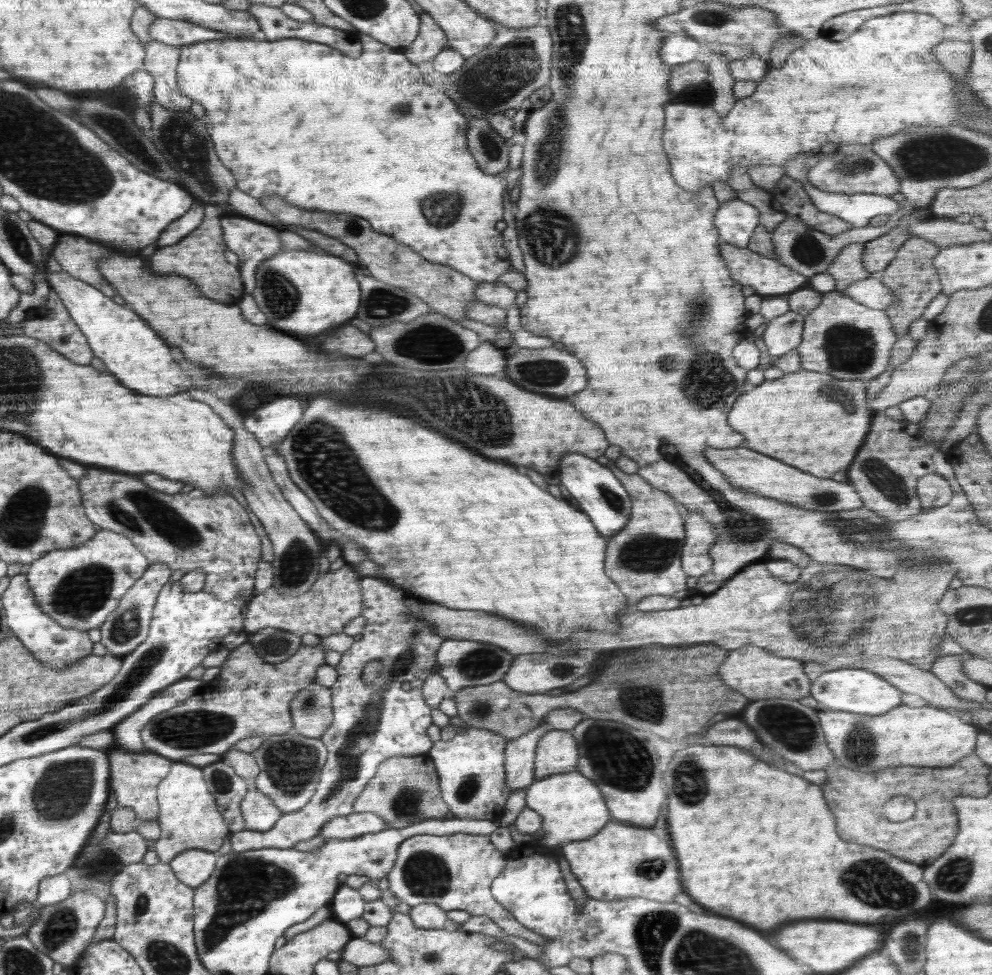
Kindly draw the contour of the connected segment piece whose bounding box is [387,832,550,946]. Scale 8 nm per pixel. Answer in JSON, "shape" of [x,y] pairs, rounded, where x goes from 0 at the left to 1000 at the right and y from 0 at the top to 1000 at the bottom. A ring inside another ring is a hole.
{"shape":[[[452,855],[448,857],[438,856],[419,856],[410,859],[401,869],[400,879],[395,892],[390,896],[392,912],[397,916],[399,921],[404,925],[408,925],[411,929],[419,929],[423,926],[438,926],[449,934],[453,933],[469,933],[475,939],[492,939],[511,958],[518,959],[522,962],[529,962],[546,970],[554,966],[551,960],[540,958],[530,951],[526,950],[505,927],[498,923],[495,916],[497,903],[506,894],[511,883],[511,877],[502,872],[496,866],[493,856],[468,855]]]}

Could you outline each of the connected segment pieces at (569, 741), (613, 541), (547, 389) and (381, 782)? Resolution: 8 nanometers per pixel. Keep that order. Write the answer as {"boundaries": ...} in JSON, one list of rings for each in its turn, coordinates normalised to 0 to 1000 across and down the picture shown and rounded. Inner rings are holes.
{"boundaries":[[[[554,747],[539,769],[539,789],[537,802],[557,794],[573,793],[582,790],[583,764],[575,750]]],[[[611,467],[602,474],[616,482],[635,508],[636,528],[630,542],[615,551],[611,561],[611,589],[631,610],[630,627],[636,627],[648,613],[665,610],[677,612],[692,604],[692,593],[688,579],[688,561],[691,552],[691,535],[683,516],[668,503],[659,501],[642,486],[632,486]]],[[[519,356],[511,361],[508,386],[527,399],[547,404],[552,407],[570,408],[591,398],[593,387],[590,375],[583,366],[571,358],[550,356],[548,358],[532,358]]],[[[421,772],[412,776],[399,774],[381,785],[379,794],[371,801],[357,823],[357,834],[379,834],[387,840],[389,849],[404,850],[429,840],[448,840],[454,835],[443,809],[443,796],[432,772]]]]}

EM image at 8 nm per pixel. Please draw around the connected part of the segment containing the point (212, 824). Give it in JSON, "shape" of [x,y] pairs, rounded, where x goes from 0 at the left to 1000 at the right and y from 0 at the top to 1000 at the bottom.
{"shape":[[[172,783],[170,793],[161,801],[158,810],[162,849],[161,859],[153,865],[160,885],[170,884],[186,872],[202,871],[217,875],[226,866],[226,859],[234,855],[225,838],[221,835],[216,817],[209,809],[202,787],[184,783]]]}

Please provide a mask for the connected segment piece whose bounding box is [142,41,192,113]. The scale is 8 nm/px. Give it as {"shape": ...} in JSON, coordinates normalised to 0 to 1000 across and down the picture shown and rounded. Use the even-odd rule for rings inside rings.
{"shape":[[[152,42],[147,47],[143,72],[155,79],[155,104],[169,113],[184,116],[192,114],[194,103],[180,91],[178,85],[181,50],[180,47]]]}

